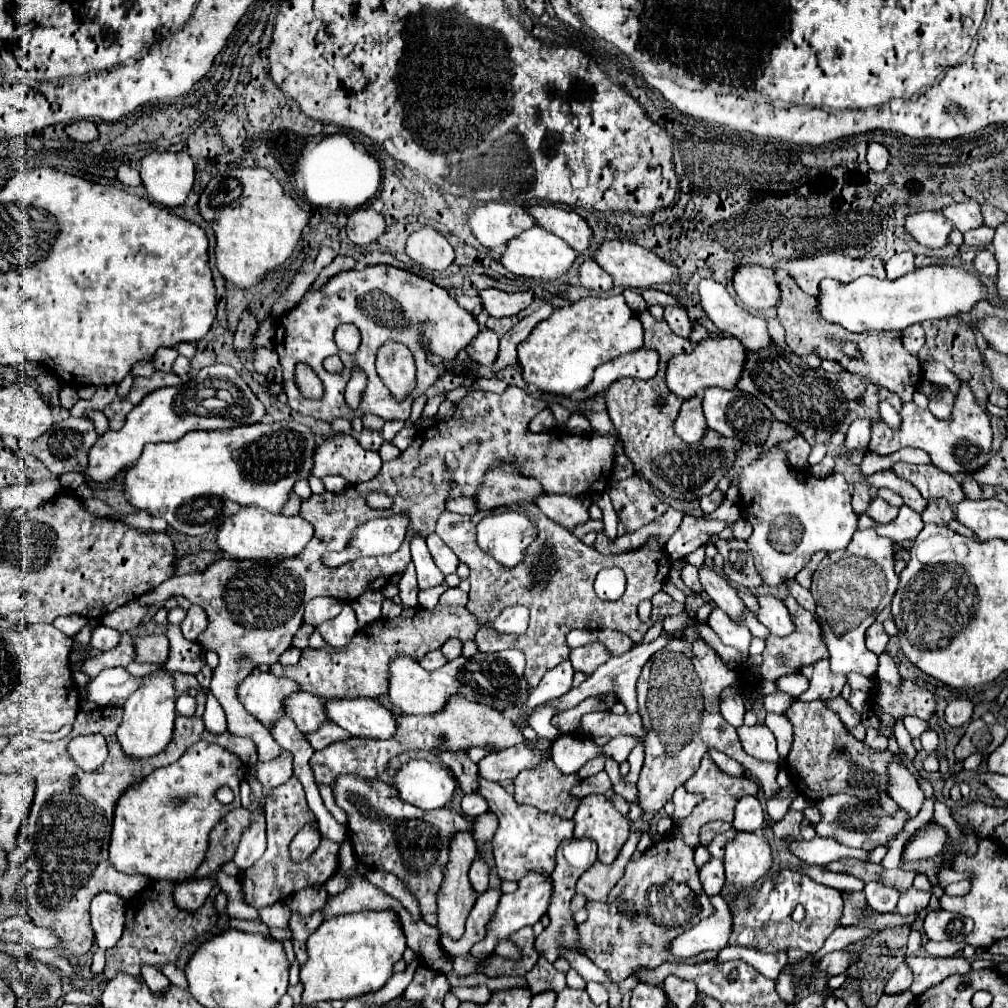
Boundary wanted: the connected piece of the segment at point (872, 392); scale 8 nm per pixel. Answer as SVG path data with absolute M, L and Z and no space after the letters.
M775 334L773 346L747 352L745 370L741 372L737 388L759 398L777 420L797 428L811 446L821 442L827 444L833 432L847 432L853 418L867 416L875 422L879 418L879 400L889 400L895 410L901 410L901 398L897 394L851 372L831 374L823 368L809 368L801 356L789 352L789 348L783 348L783 344L777 344Z

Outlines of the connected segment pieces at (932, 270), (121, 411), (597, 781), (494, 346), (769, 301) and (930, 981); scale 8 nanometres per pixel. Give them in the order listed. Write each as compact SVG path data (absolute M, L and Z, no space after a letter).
M923 266L897 280L879 280L873 276L857 278L849 284L837 280L821 282L819 312L827 322L841 324L849 332L865 330L895 330L901 332L917 322L949 318L957 314L967 314L981 300L987 300L987 288L981 284L979 276L963 270L961 266Z
M113 400L111 404L105 406L105 416L109 420L109 428L111 430L119 430L123 424L125 424L125 418L127 414L133 410L133 404L129 400Z
M603 770L603 772L599 772L597 776L585 778L581 784L573 786L573 788L571 788L571 798L575 798L575 800L581 800L583 796L587 796L587 794L593 794L593 792L605 794L609 788L611 788L611 780L609 780L607 772Z
M481 328L481 332L477 334L477 338L473 338L467 344L467 354L471 360L475 360L481 366L491 366L497 358L499 352L499 338L493 330L489 328Z
M741 264L735 266L733 288L737 298L745 308L751 310L767 310L777 306L781 290L775 284L773 270L767 270L757 264Z
M905 956L905 964L913 972L911 994L917 998L925 990L941 984L945 978L953 974L967 974L971 970L971 962L963 956L953 958L931 958L931 956Z

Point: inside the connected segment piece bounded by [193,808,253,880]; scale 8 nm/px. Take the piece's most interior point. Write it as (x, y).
(223, 841)

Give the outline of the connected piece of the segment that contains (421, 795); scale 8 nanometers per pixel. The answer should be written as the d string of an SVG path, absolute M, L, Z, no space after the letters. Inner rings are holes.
M409 760L397 770L393 786L403 802L421 810L435 810L449 804L457 782L451 770L439 762Z

